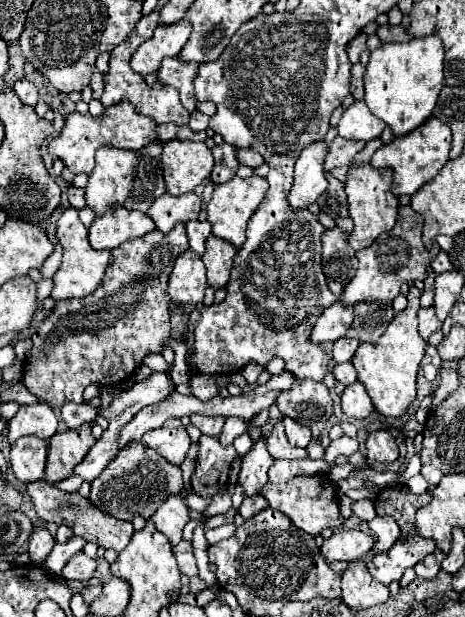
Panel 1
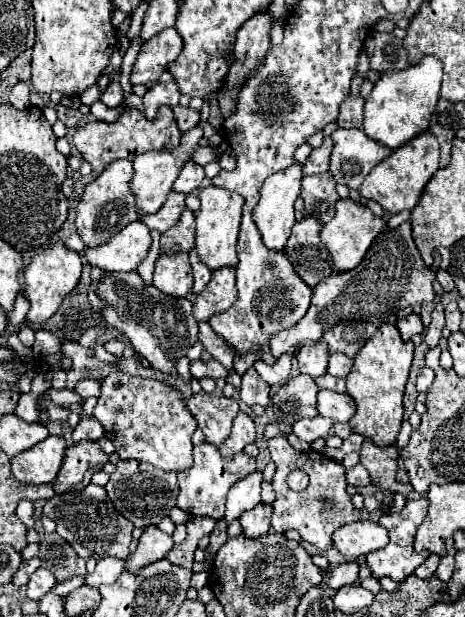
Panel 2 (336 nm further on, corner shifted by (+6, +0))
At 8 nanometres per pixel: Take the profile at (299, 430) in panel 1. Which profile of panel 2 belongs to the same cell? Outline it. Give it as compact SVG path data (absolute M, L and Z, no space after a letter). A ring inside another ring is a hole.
M320 415L314 417L314 419L304 417L304 419L298 419L298 421L292 425L292 433L294 433L298 439L302 439L302 441L312 443L312 441L316 441L316 439L320 439L320 437L326 437L330 427L332 427L332 421L330 421L330 419L324 419L324 417L320 417Z

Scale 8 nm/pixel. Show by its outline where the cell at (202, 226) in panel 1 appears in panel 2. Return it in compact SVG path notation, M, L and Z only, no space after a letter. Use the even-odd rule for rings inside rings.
M196 249L190 251L190 265L192 265L192 275L194 275L194 287L192 287L192 293L200 293L206 283L210 281L210 269L204 267L204 263L200 263L200 257L196 255Z

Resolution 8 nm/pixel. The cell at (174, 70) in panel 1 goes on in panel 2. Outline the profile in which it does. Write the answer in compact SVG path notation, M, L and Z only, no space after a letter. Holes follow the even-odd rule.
M164 71L158 79L158 83L154 87L148 89L148 93L144 95L144 115L148 119L154 119L156 111L162 107L162 105L168 105L168 107L176 107L178 105L178 99L180 99L180 91L178 91L178 85L172 77L170 71Z

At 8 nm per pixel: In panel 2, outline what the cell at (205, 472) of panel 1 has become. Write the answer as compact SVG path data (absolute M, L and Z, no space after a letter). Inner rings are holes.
M200 443L194 445L194 465L186 471L178 473L178 483L180 483L180 495L178 495L178 507L184 509L190 515L208 515L212 519L222 519L224 517L224 503L226 503L226 493L228 489L248 473L256 471L254 457L246 455L244 451L234 457L222 457L218 447L212 443Z

